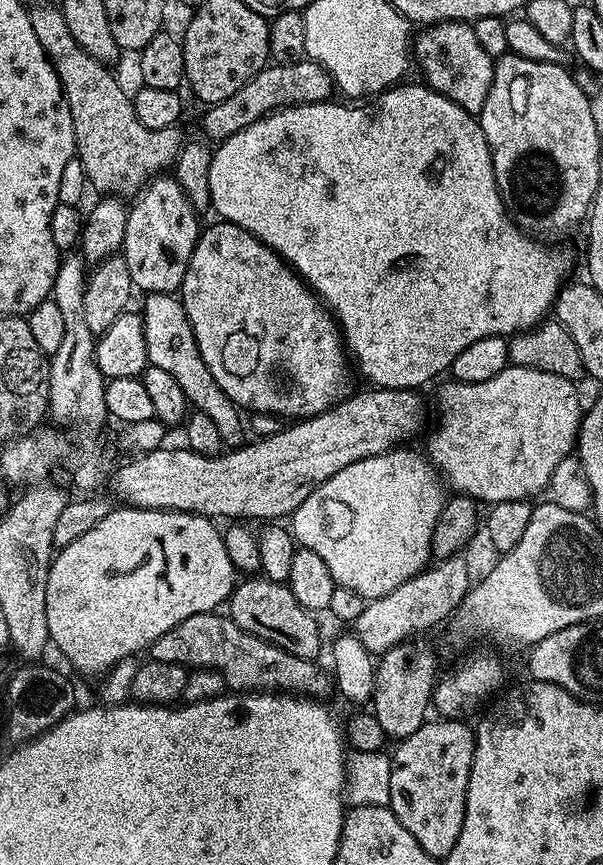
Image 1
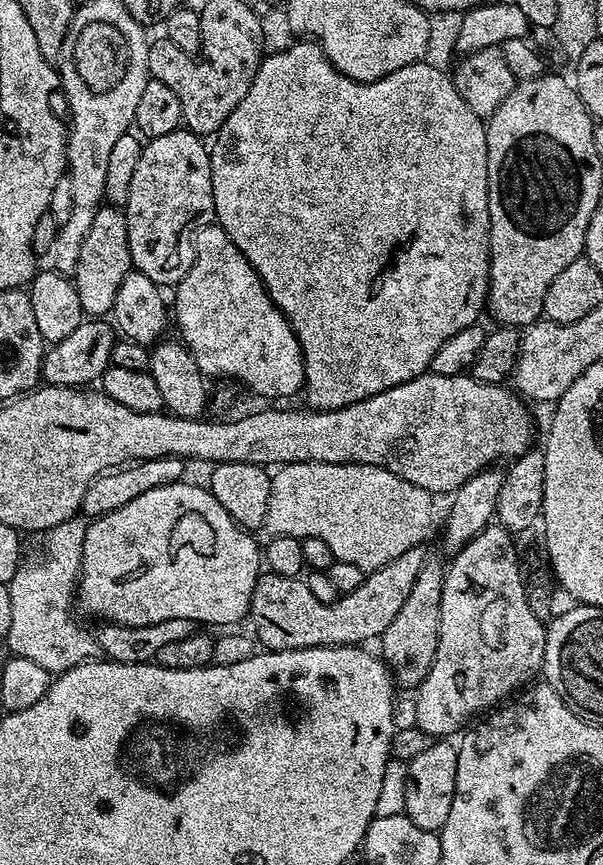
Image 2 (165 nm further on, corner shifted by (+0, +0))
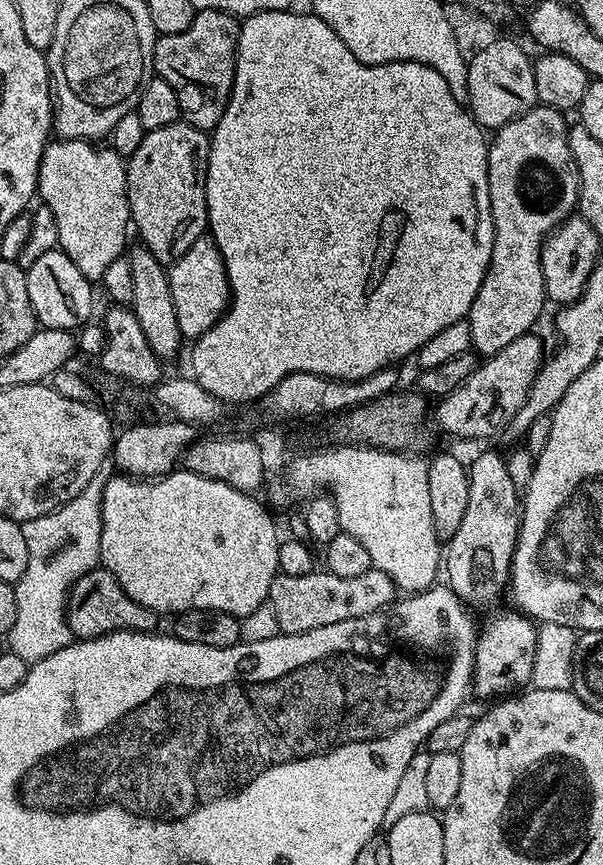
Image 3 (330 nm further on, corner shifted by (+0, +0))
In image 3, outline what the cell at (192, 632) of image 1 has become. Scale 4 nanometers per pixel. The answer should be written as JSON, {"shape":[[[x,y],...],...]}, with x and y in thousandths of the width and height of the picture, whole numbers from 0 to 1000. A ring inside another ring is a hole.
{"shape":[[[169,654],[149,658],[124,671],[113,684],[113,701],[106,709],[126,740],[154,740],[177,731],[259,731],[262,726],[262,710],[235,701],[235,696],[222,696],[222,691],[202,682],[196,668]]]}

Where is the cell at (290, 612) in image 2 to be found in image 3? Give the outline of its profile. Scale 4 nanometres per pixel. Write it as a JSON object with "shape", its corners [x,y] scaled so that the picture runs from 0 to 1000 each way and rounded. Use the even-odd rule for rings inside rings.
{"shape":[[[620,655],[594,668],[561,668],[561,664],[547,664],[542,659],[521,659],[499,666],[459,664],[454,673],[448,673],[441,698],[448,711],[461,714],[466,732],[479,735],[638,706],[652,697],[658,684],[657,674]]]}

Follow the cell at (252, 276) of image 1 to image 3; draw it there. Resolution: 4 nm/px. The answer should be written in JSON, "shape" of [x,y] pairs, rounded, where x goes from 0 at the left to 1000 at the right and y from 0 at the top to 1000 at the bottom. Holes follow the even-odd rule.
{"shape":[[[350,272],[332,273],[279,310],[279,325],[282,326],[282,341],[289,343],[289,358],[295,363],[295,382],[307,394],[323,394],[327,388],[348,382],[363,372],[371,360],[378,356],[378,323],[375,308],[368,303],[368,294],[352,277]]]}

